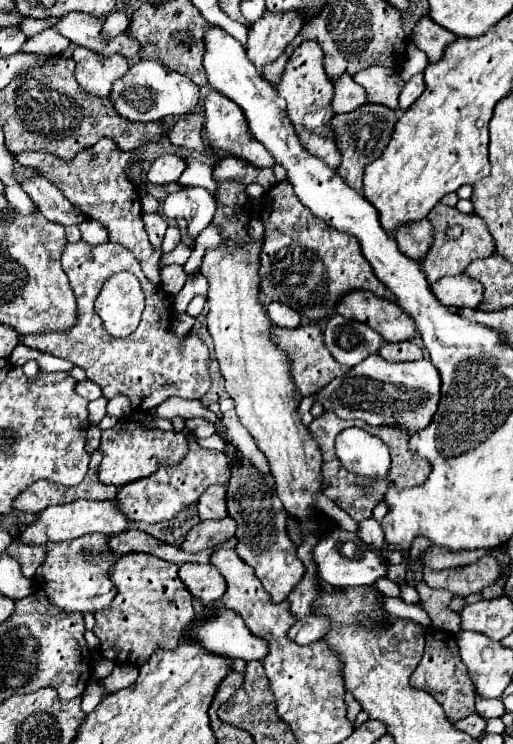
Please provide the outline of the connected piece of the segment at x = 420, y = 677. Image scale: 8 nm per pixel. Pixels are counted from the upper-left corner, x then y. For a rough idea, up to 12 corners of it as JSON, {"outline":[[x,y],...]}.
{"outline":[[427,629],[411,687],[449,721],[475,711],[475,685],[455,635]]}

